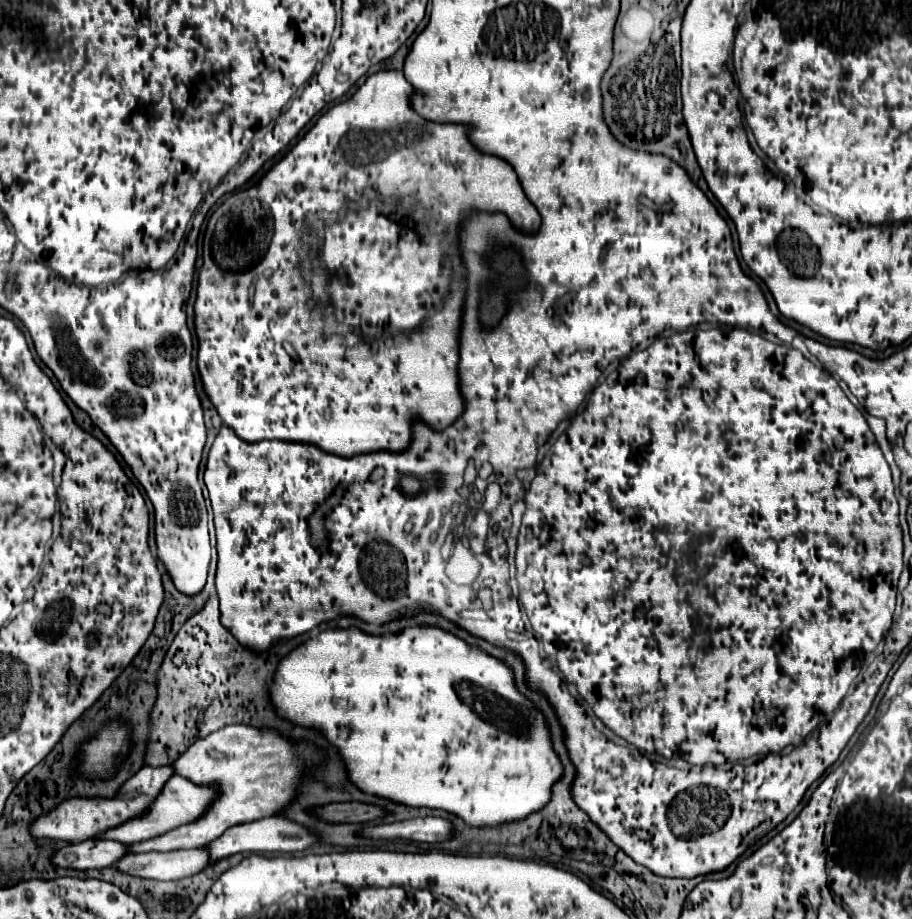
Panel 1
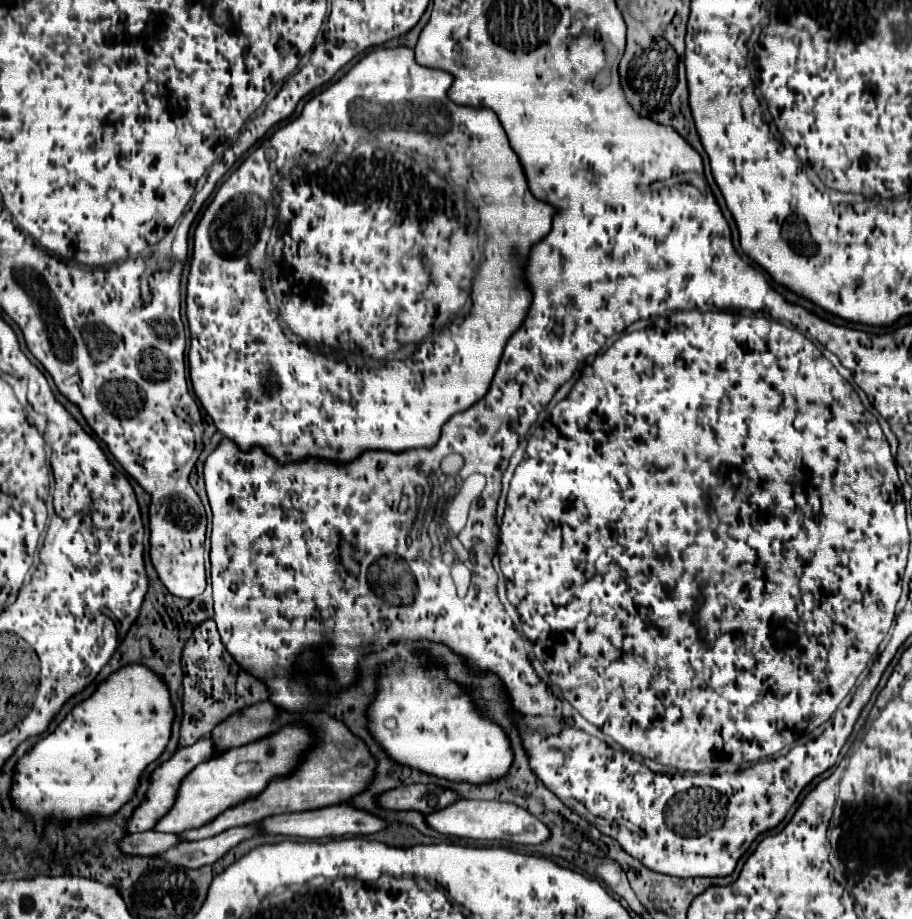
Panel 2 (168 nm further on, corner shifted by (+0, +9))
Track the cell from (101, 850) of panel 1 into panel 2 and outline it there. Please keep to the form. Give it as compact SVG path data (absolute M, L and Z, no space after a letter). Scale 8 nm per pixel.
M138 832L138 834L128 834L124 842L120 842L122 850L128 850L128 854L164 854L166 850L178 846L182 838L178 834L166 834L166 832Z

